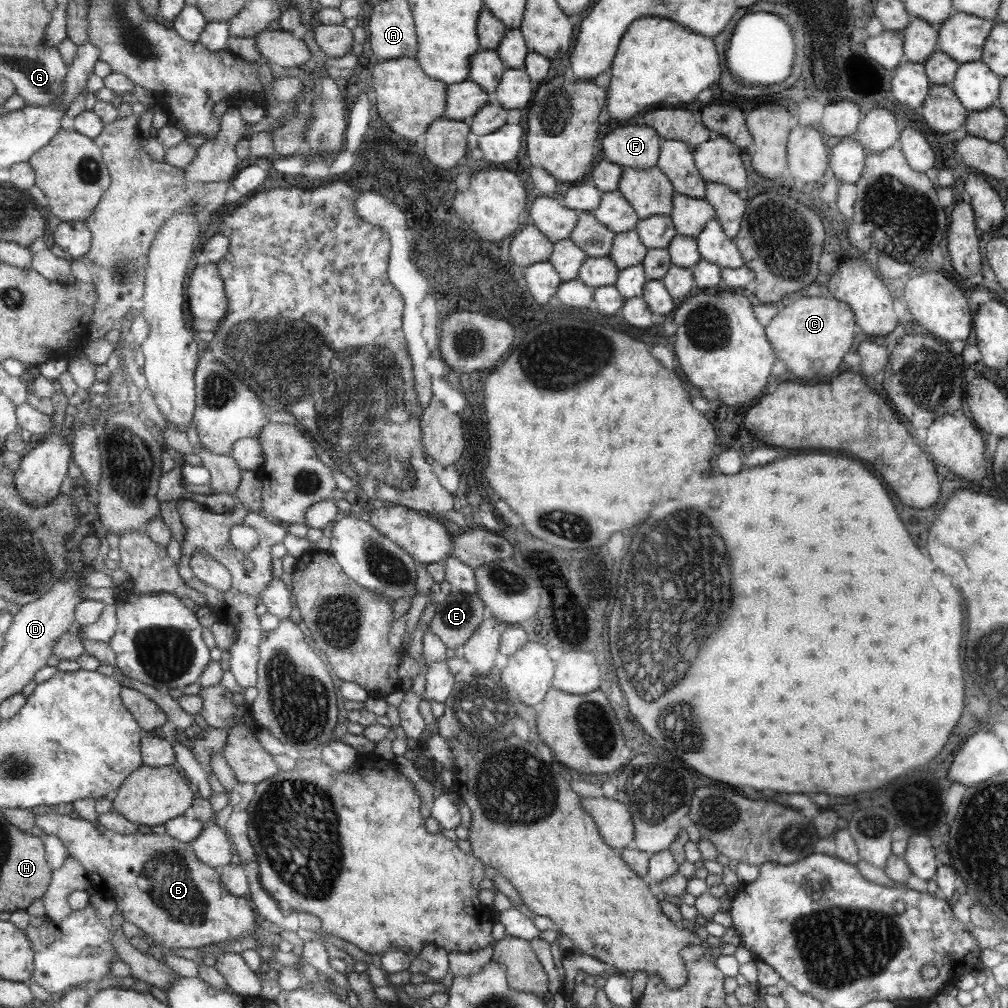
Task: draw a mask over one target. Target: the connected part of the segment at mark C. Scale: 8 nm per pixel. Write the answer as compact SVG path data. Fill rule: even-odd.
M823 294L819 298L801 297L789 302L785 308L778 306L777 316L771 319L769 326L764 327L764 331L769 334L769 342L773 342L773 350L777 350L777 358L785 362L789 372L803 378L813 378L827 376L839 366L845 352L851 348L855 321L848 303Z

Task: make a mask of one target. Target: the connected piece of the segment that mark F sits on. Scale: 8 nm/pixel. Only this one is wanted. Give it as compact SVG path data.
M639 122L615 130L605 130L601 139L603 160L632 169L648 169L659 160L659 135Z

